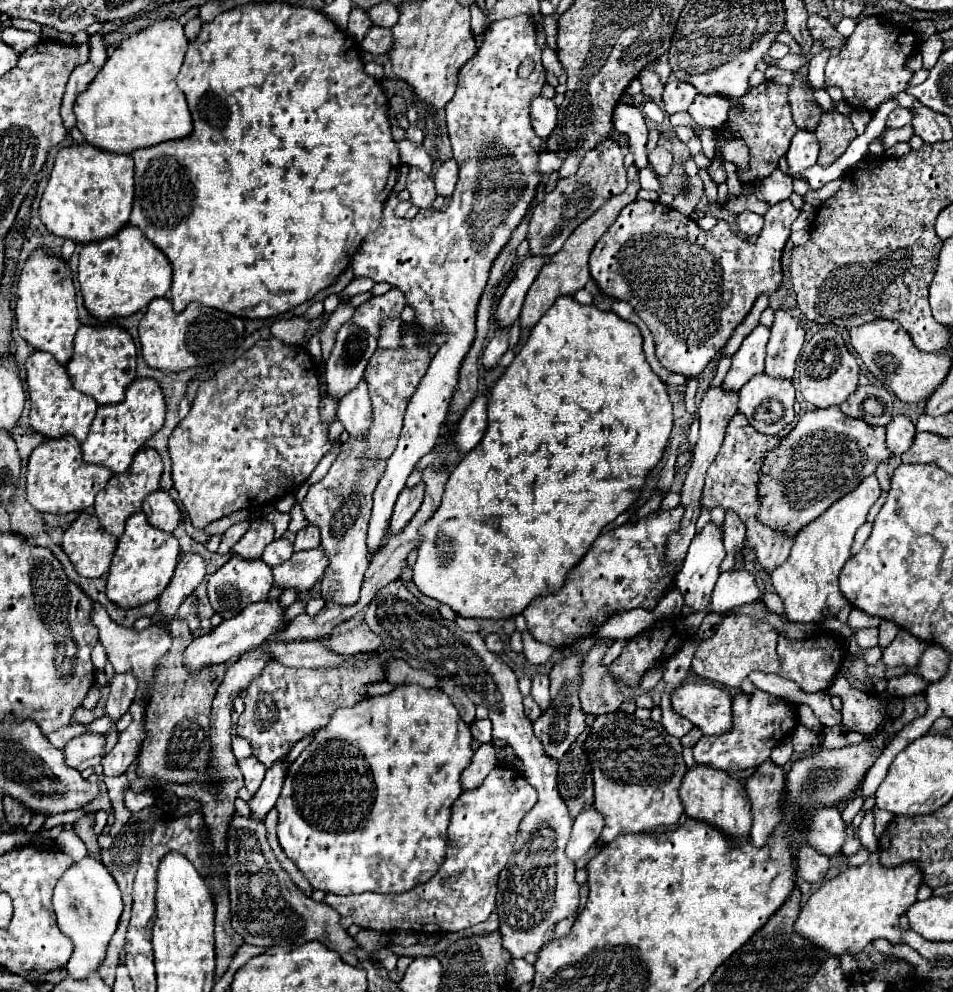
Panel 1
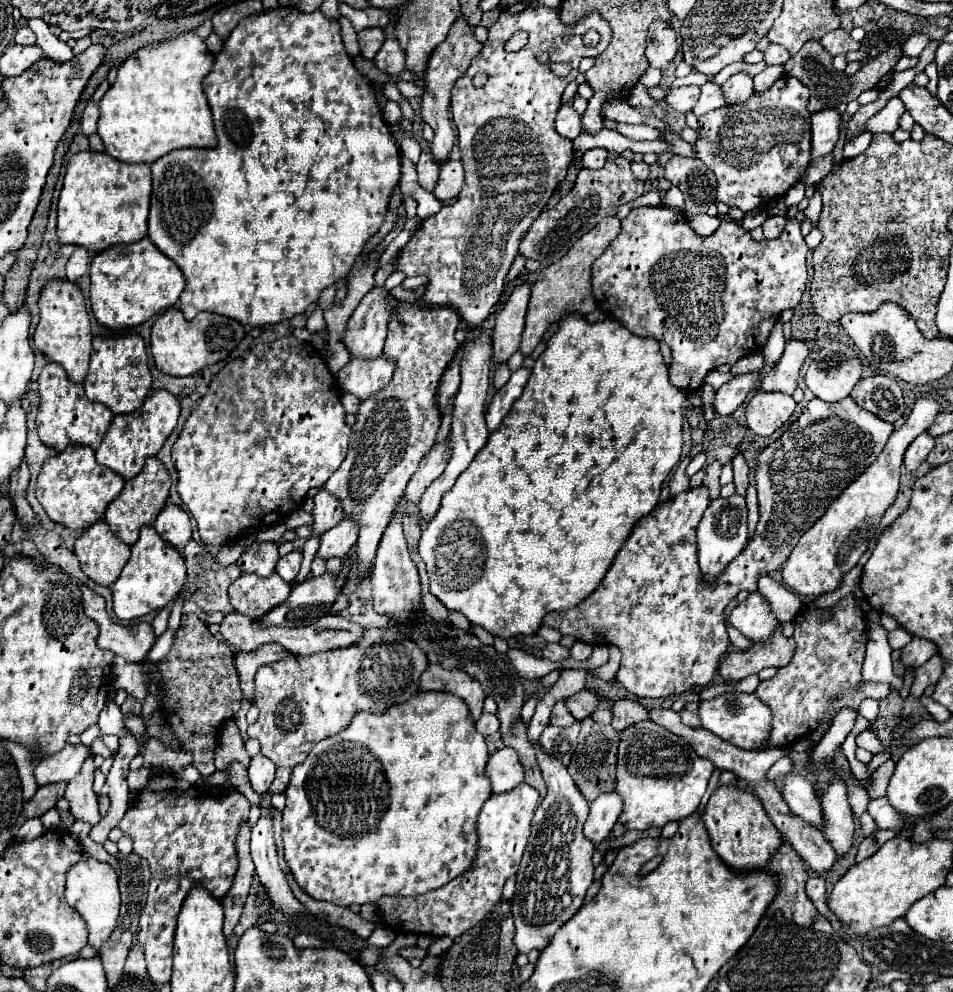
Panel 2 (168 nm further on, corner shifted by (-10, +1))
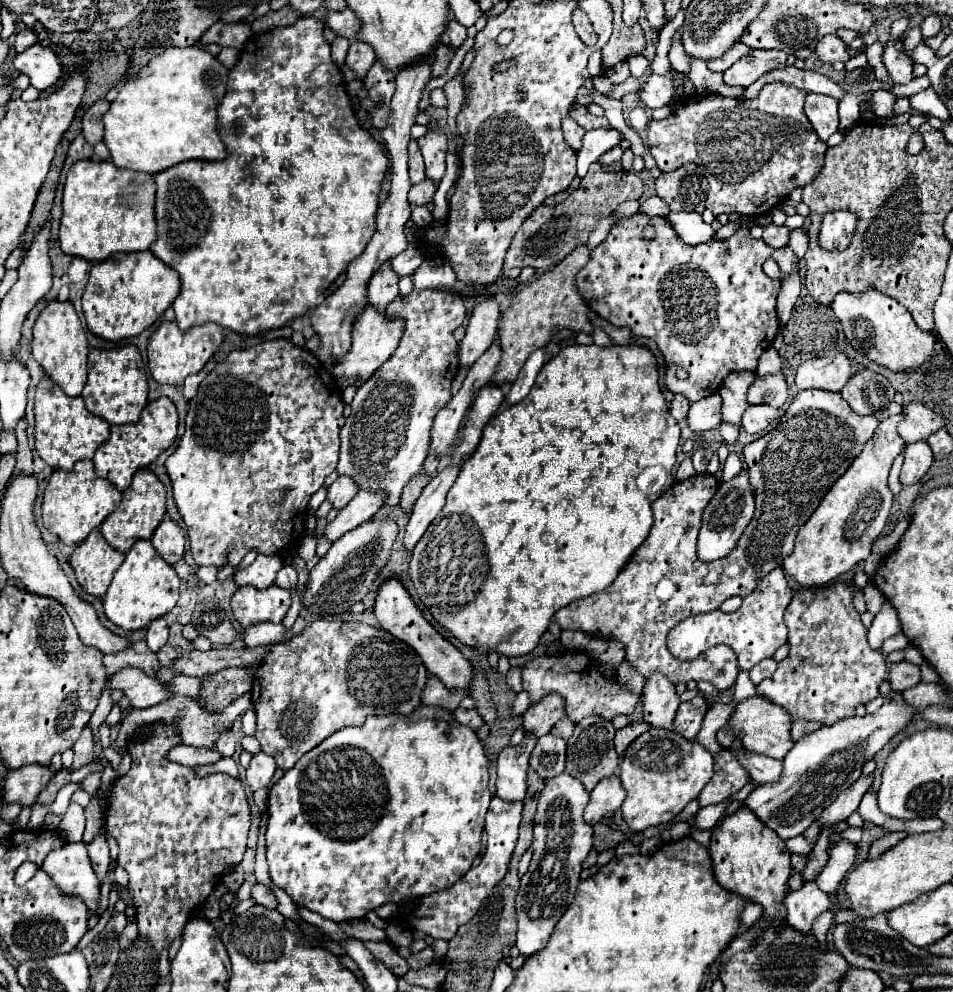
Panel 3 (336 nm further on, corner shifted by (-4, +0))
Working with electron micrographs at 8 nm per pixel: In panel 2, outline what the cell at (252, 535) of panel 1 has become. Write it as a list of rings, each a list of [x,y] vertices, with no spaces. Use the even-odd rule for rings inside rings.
[[[262,542],[262,544],[254,544],[250,546],[240,560],[236,562],[238,568],[242,572],[252,572],[258,576],[270,576],[274,574],[276,562],[278,562],[278,546],[274,542]]]

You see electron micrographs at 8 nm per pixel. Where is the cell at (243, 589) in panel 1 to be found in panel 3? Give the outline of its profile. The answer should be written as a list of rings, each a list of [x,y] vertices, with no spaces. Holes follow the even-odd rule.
[[[270,585],[268,589],[256,587],[240,587],[232,595],[232,613],[242,627],[260,621],[280,623],[290,609],[290,593],[278,585]]]

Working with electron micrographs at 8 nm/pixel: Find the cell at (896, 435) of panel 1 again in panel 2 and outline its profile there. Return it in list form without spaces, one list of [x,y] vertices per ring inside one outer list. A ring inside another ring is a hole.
[[[928,432],[920,434],[920,436],[908,446],[906,456],[904,456],[904,466],[906,466],[910,472],[914,472],[914,470],[926,460],[926,456],[932,452],[932,448],[934,448],[934,438],[932,438]]]

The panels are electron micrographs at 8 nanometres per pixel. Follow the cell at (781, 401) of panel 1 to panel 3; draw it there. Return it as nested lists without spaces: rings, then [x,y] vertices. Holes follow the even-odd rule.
[[[750,405],[742,417],[742,427],[746,433],[766,433],[776,427],[782,411],[770,405]]]

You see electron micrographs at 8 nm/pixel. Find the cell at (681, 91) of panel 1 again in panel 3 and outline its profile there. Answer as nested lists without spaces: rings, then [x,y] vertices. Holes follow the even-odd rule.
[[[650,75],[648,81],[644,81],[640,89],[640,99],[646,107],[656,109],[656,107],[666,107],[674,101],[674,85],[670,79],[660,77],[660,75]]]

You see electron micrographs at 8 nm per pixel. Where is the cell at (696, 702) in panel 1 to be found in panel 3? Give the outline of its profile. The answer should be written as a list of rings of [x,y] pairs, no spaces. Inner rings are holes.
[[[748,697],[734,707],[734,713],[730,715],[726,729],[734,733],[734,737],[742,743],[746,751],[754,751],[782,761],[794,745],[794,741],[790,739],[790,725],[792,725],[792,719],[788,717],[784,707],[774,705],[764,697]]]

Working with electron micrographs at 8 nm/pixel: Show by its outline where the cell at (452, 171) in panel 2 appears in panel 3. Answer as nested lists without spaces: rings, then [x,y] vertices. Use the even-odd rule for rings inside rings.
[[[422,181],[418,185],[412,185],[412,189],[408,193],[408,201],[412,205],[426,205],[426,203],[432,201],[436,189],[438,189],[438,185],[430,183],[430,181]]]

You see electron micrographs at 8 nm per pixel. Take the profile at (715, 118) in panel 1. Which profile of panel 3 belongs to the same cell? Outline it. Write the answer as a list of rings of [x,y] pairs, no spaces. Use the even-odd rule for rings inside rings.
[[[752,49],[748,55],[744,55],[740,61],[736,61],[730,69],[724,71],[724,83],[726,85],[752,85],[760,75],[782,69],[786,65],[788,55],[780,49]]]

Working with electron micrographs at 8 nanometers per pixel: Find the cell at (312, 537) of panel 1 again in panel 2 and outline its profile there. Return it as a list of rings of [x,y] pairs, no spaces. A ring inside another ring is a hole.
[[[320,490],[314,496],[314,534],[324,534],[332,526],[336,526],[344,518],[344,510],[340,500],[328,490]]]

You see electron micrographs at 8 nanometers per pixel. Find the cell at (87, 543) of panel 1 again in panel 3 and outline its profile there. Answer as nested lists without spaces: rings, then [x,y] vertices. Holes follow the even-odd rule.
[[[94,529],[70,555],[70,565],[78,583],[86,593],[96,597],[102,597],[108,591],[108,585],[122,561],[124,553],[110,547],[100,529]]]

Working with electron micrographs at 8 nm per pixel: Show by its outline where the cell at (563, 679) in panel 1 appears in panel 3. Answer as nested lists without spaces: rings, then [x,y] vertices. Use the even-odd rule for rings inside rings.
[[[548,733],[538,739],[530,757],[530,767],[542,779],[552,779],[564,771],[564,757],[566,757],[564,753],[566,753],[566,741]]]

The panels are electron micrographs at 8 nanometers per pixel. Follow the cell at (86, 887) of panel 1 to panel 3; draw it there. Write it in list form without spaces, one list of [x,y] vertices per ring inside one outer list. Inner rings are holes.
[[[64,843],[62,849],[52,851],[44,859],[42,871],[46,871],[52,881],[62,891],[66,891],[66,895],[82,899],[90,915],[98,913],[98,905],[102,899],[100,881],[98,875],[94,875],[84,843]]]

